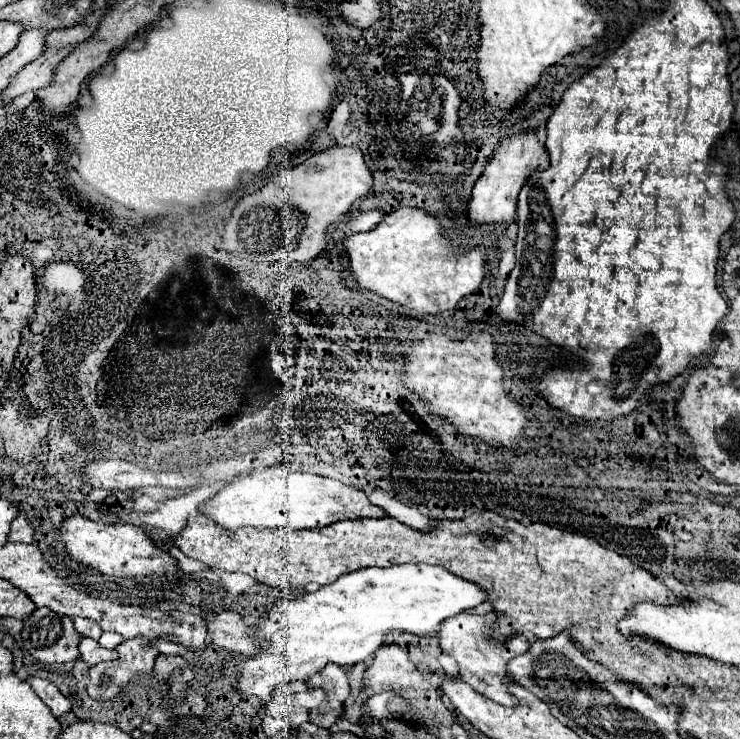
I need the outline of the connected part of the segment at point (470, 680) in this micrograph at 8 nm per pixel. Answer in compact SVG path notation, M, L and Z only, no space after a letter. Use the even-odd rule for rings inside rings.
M492 611L488 615L470 615L470 613L460 613L454 617L448 617L446 621L442 621L440 625L440 649L448 655L452 655L460 667L460 679L466 681L470 687L474 687L478 693L482 693L484 697L502 703L502 705L516 705L516 697L512 693L508 693L506 689L506 681L508 681L508 673L506 673L506 661L510 661L510 657L516 657L518 653L526 651L526 637L524 635L510 635L504 643L494 641L492 639L492 629L498 621L498 613Z

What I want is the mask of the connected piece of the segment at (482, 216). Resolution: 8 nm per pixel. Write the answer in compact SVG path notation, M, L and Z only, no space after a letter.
M536 129L522 131L522 133L500 139L498 145L494 147L492 157L488 159L484 167L484 173L478 177L472 189L470 209L468 209L470 221L474 223L512 223L514 213L516 213L518 193L524 181L530 177L532 171L546 169L546 167L548 167L548 151L544 143L540 141L540 135Z

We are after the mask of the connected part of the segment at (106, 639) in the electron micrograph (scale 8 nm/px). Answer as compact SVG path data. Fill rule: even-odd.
M104 631L102 637L100 637L100 645L102 647L108 647L108 649L114 649L122 641L124 641L124 637L120 633L112 633L112 631Z

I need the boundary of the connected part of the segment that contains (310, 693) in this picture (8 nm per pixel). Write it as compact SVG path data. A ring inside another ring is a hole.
M316 687L316 689L308 689L304 693L298 693L296 695L296 703L306 707L308 711L312 711L312 709L318 709L320 705L326 705L328 703L328 695L326 695L324 689Z

